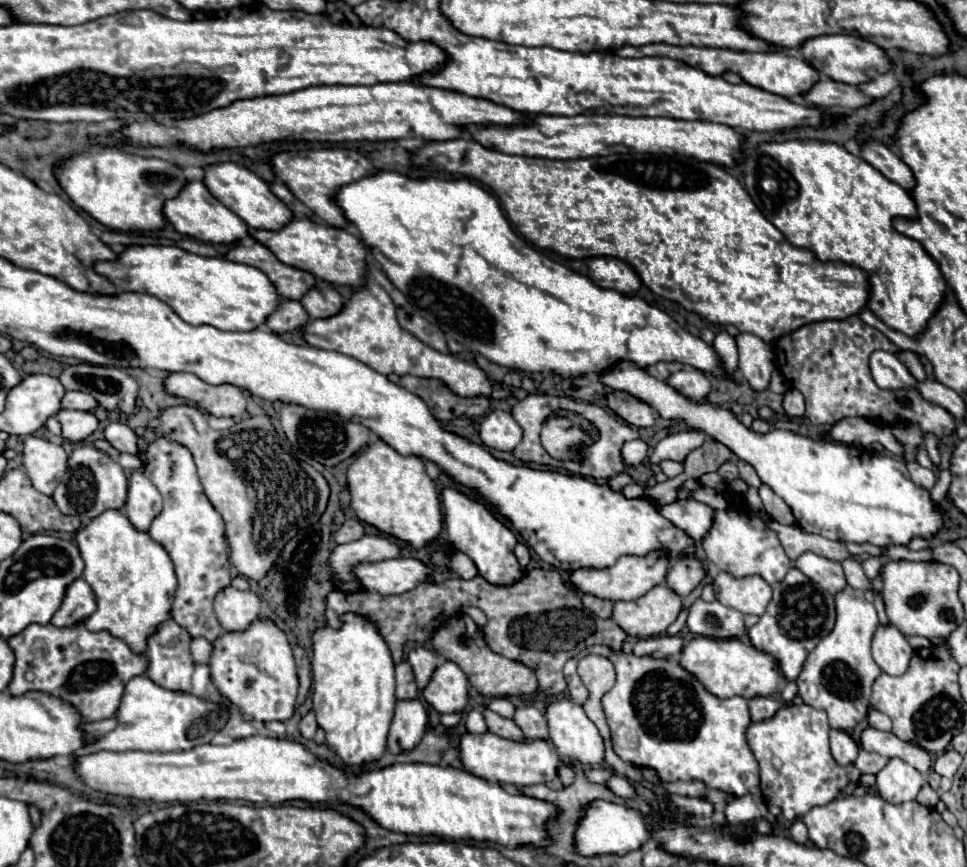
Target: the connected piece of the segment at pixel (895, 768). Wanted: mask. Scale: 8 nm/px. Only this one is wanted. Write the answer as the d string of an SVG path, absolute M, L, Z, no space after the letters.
M890 758L890 762L876 774L880 796L892 804L914 800L924 782L924 776L900 758Z

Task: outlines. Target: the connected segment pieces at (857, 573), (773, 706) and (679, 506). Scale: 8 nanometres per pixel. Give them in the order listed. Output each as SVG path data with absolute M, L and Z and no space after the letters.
M844 560L842 562L842 568L844 568L844 576L846 576L846 582L852 586L852 588L858 588L858 590L866 590L870 588L870 582L868 578L864 576L864 570L858 562L854 560Z
M756 696L756 698L750 698L750 700L748 700L748 708L750 708L752 720L758 722L758 720L770 718L770 716L780 708L780 704L778 704L778 700L774 700L774 698Z
M678 498L676 502L664 504L658 510L664 518L668 518L674 526L684 530L696 542L700 542L712 526L714 510L692 498Z

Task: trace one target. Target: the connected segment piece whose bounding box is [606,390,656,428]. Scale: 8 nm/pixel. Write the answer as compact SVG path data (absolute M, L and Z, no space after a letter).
M620 390L610 392L606 396L606 400L608 400L610 410L614 410L620 418L624 418L628 424L632 424L636 428L652 426L656 420L656 414L648 404L636 400L634 396L630 396L626 392L620 392Z

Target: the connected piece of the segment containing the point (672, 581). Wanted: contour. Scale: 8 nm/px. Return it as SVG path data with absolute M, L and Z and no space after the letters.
M684 556L682 560L674 562L668 576L666 576L666 584L680 594L682 598L686 598L706 576L706 568L702 566L702 560L696 556Z

